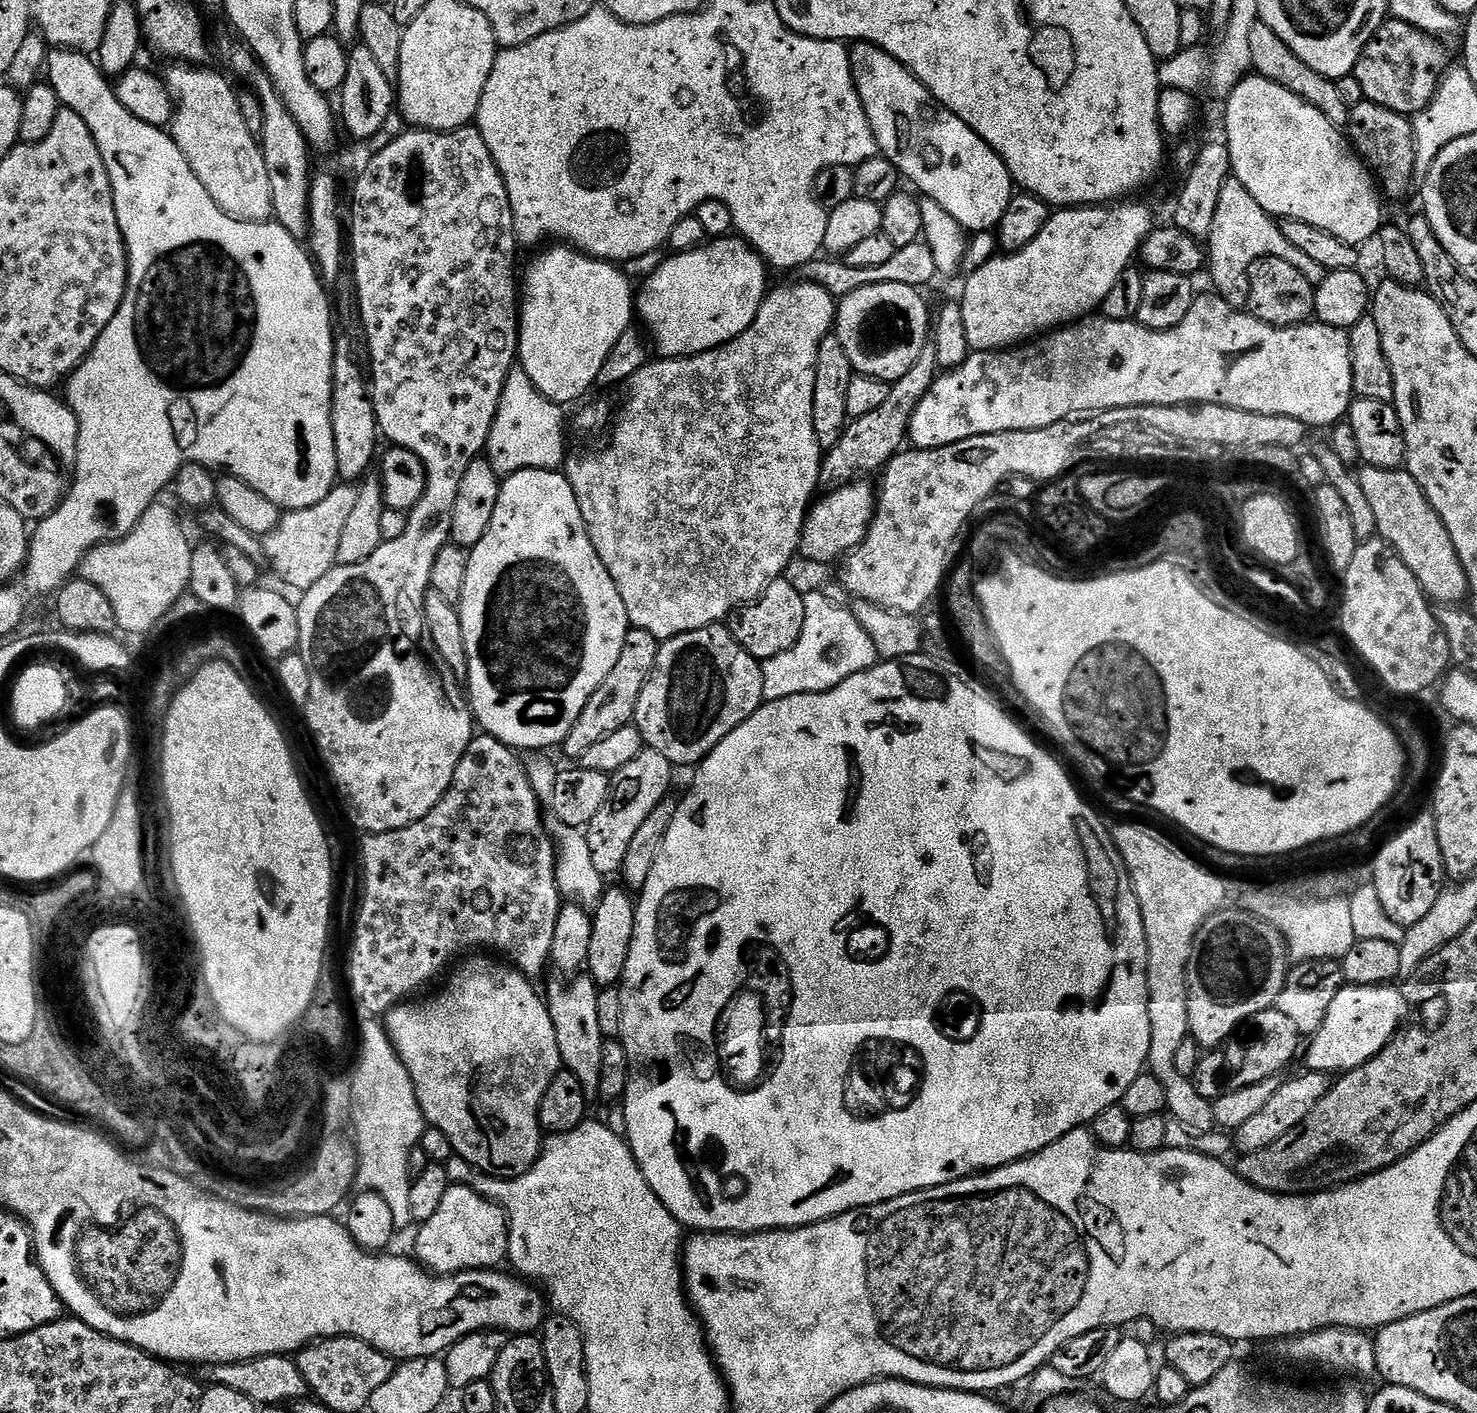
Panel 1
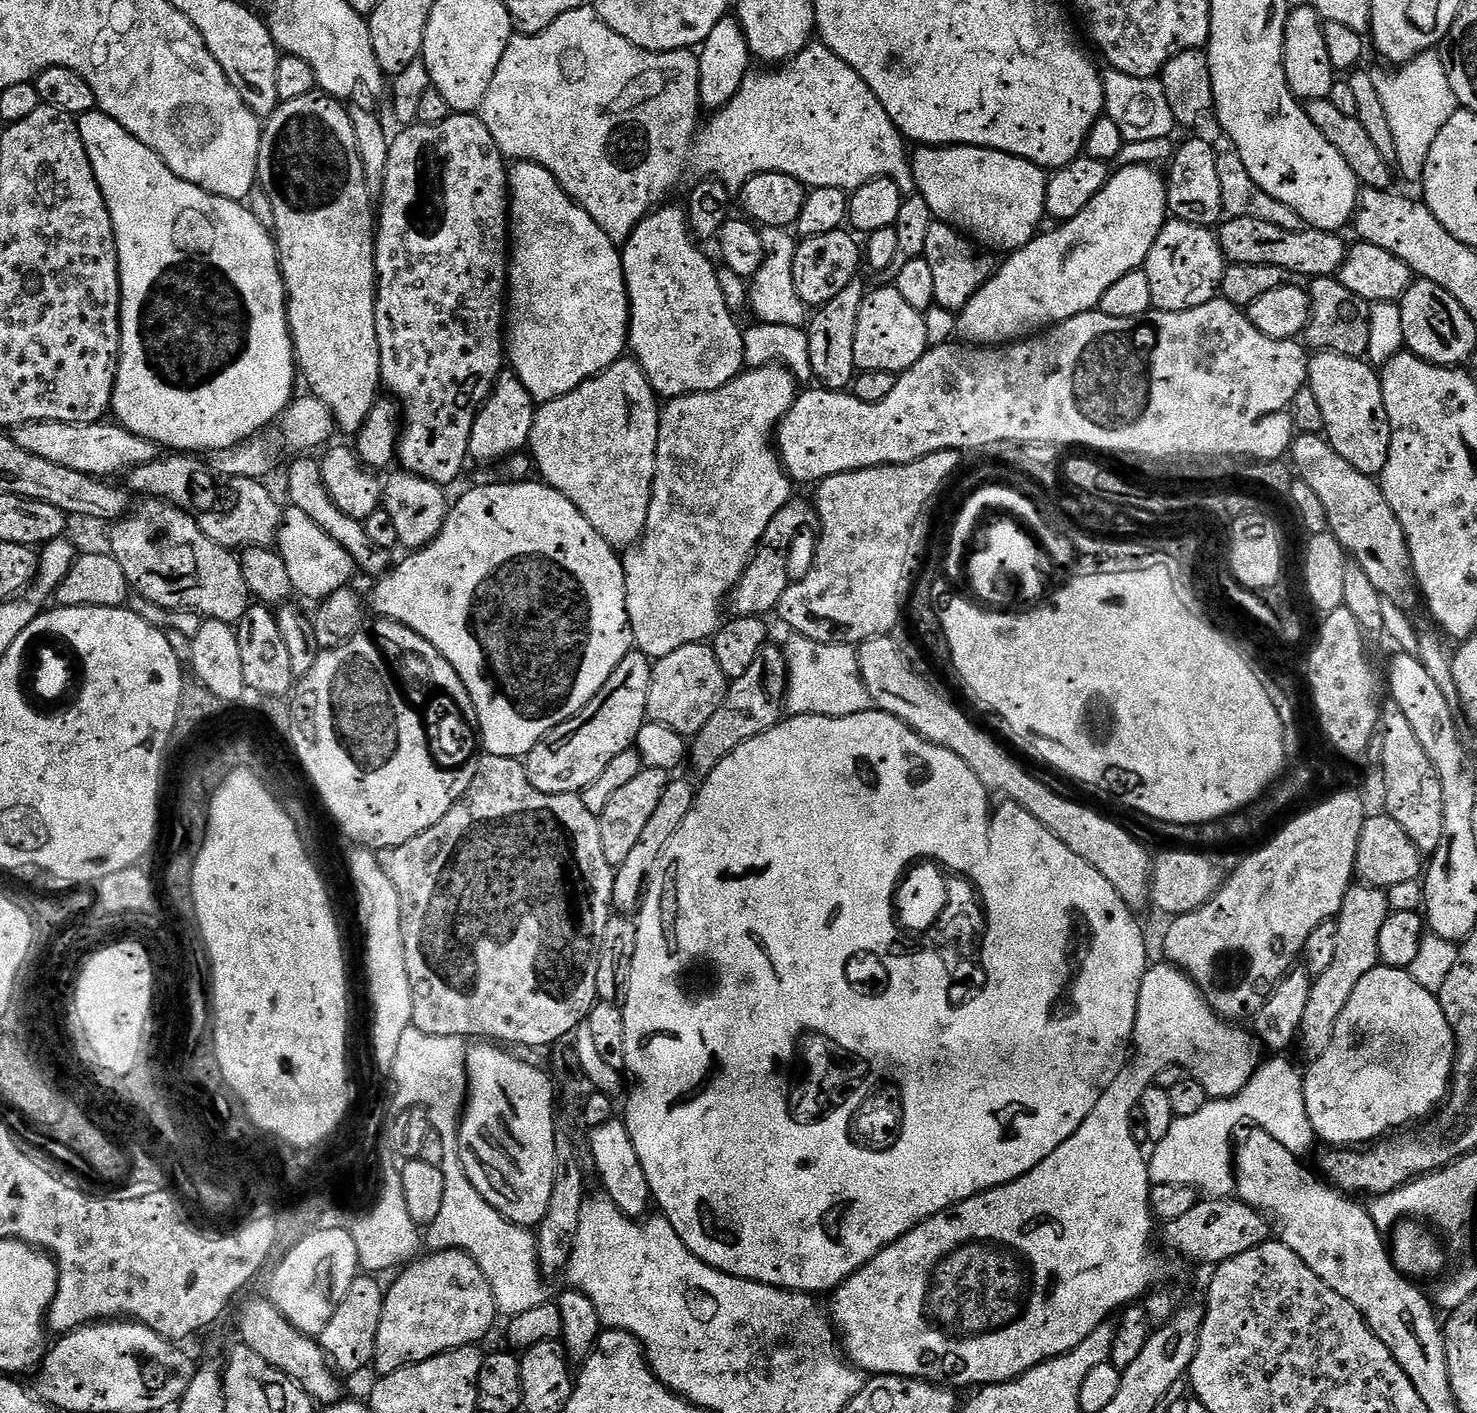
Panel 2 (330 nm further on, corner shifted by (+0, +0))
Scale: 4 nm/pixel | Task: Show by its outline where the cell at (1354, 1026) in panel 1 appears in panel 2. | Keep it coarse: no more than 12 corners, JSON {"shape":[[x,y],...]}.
{"shape":[[1409,969],[1358,982],[1303,1073],[1328,1146],[1447,1101],[1456,1032]]}

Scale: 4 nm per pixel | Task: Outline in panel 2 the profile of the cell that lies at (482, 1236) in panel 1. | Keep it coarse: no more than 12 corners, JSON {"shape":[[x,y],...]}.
{"shape":[[459,1248],[384,1293],[380,1376],[479,1345],[492,1287]]}

